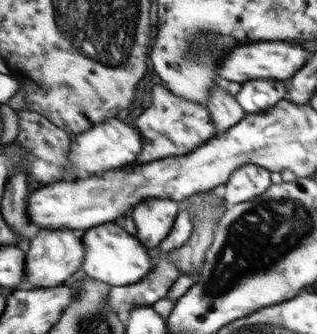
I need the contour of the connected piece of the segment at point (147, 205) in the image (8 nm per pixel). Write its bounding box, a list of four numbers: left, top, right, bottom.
[131,197,181,248]

